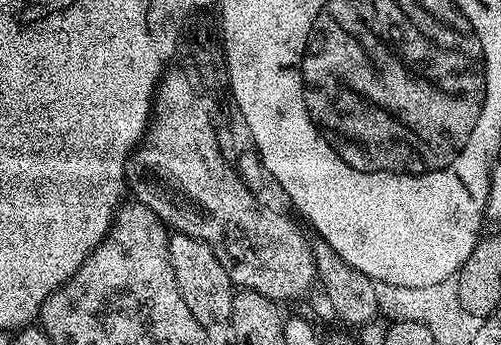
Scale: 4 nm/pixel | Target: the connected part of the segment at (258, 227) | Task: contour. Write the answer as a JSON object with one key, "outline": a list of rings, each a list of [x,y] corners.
{"outline":[[[170,75],[162,84],[161,93],[155,91],[148,130],[126,161],[126,186],[129,194],[137,202],[148,205],[148,209],[158,211],[158,217],[171,232],[207,243],[235,288],[247,287],[256,293],[264,293],[264,297],[275,301],[298,299],[316,283],[307,236],[302,236],[301,229],[294,227],[288,216],[262,207],[261,201],[246,188],[244,179],[241,174],[231,175],[219,158],[206,112],[198,105],[198,100],[191,94],[186,81],[180,75]]]}

